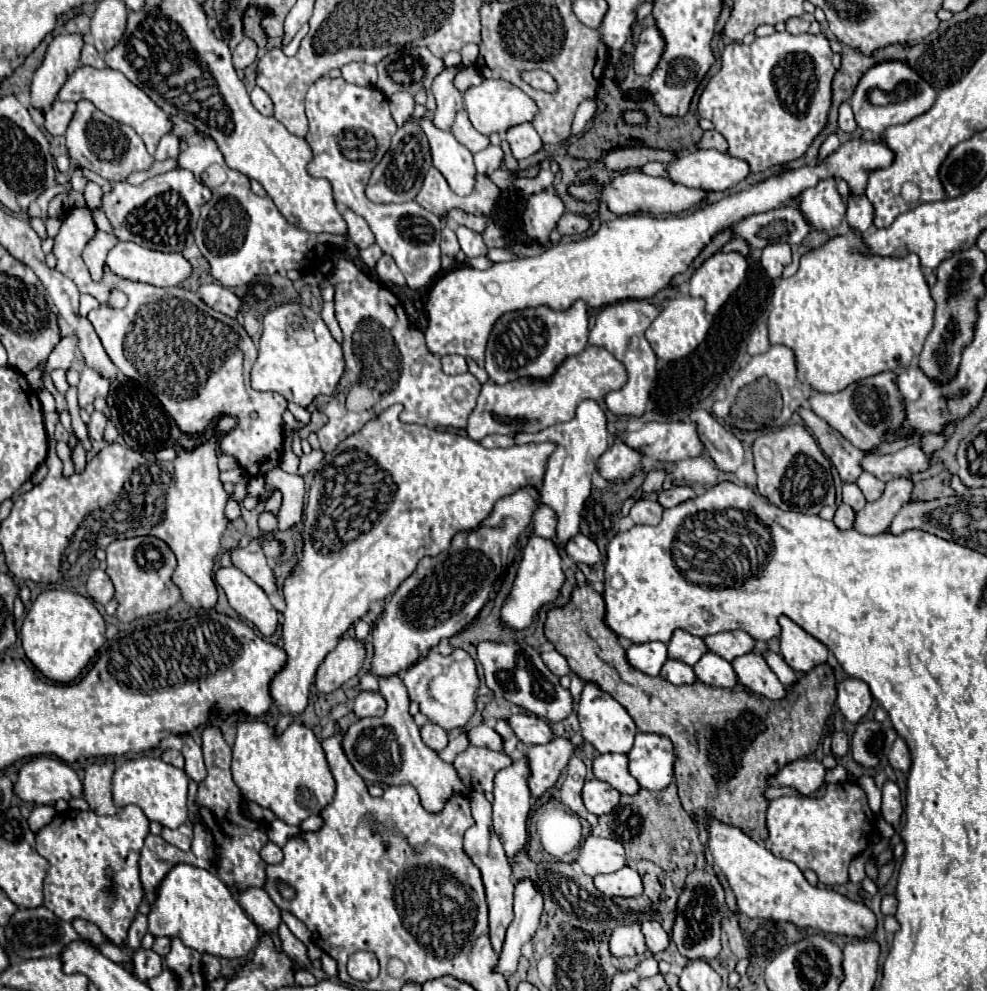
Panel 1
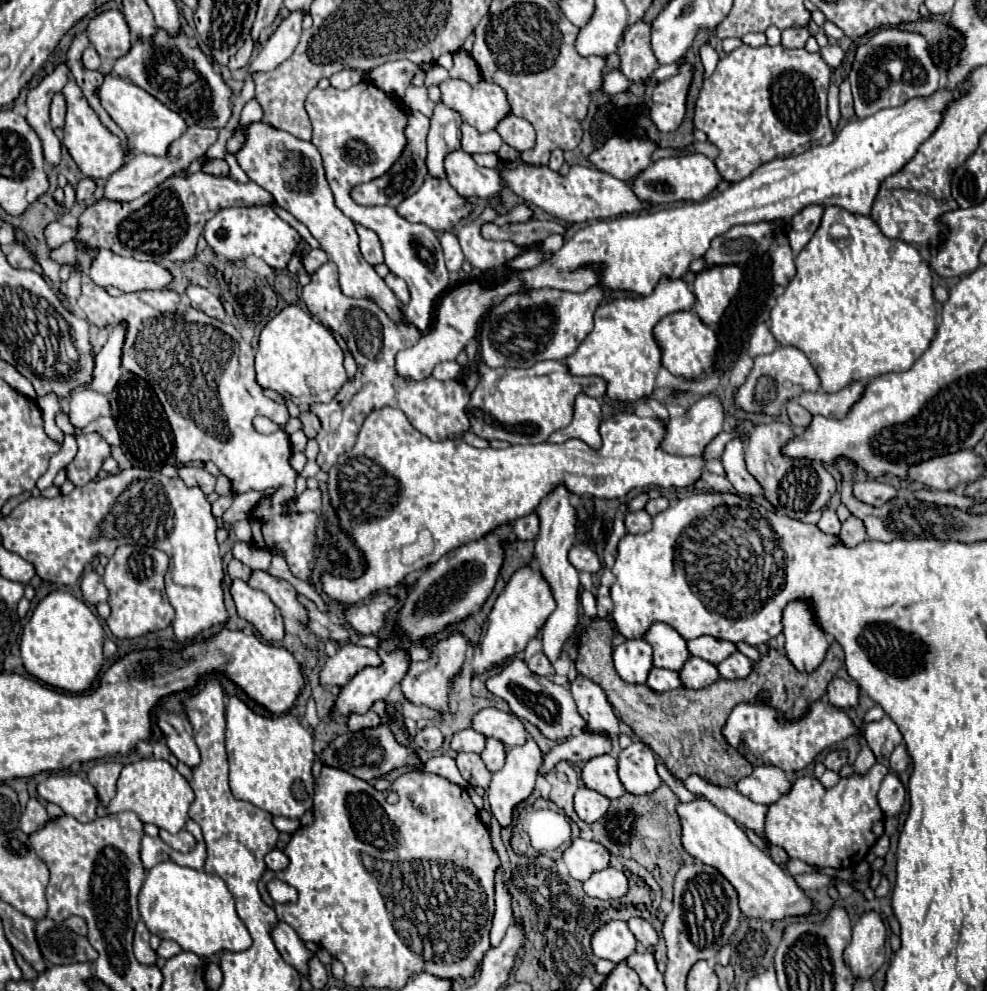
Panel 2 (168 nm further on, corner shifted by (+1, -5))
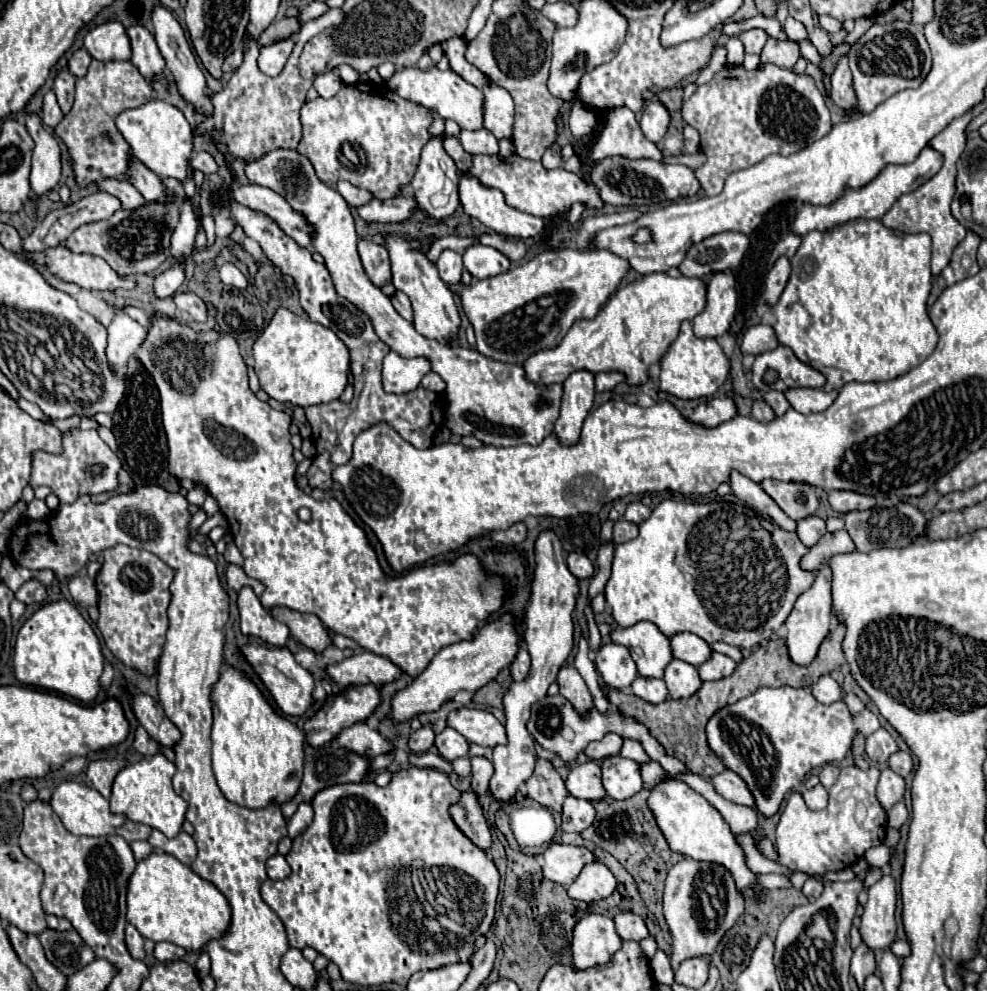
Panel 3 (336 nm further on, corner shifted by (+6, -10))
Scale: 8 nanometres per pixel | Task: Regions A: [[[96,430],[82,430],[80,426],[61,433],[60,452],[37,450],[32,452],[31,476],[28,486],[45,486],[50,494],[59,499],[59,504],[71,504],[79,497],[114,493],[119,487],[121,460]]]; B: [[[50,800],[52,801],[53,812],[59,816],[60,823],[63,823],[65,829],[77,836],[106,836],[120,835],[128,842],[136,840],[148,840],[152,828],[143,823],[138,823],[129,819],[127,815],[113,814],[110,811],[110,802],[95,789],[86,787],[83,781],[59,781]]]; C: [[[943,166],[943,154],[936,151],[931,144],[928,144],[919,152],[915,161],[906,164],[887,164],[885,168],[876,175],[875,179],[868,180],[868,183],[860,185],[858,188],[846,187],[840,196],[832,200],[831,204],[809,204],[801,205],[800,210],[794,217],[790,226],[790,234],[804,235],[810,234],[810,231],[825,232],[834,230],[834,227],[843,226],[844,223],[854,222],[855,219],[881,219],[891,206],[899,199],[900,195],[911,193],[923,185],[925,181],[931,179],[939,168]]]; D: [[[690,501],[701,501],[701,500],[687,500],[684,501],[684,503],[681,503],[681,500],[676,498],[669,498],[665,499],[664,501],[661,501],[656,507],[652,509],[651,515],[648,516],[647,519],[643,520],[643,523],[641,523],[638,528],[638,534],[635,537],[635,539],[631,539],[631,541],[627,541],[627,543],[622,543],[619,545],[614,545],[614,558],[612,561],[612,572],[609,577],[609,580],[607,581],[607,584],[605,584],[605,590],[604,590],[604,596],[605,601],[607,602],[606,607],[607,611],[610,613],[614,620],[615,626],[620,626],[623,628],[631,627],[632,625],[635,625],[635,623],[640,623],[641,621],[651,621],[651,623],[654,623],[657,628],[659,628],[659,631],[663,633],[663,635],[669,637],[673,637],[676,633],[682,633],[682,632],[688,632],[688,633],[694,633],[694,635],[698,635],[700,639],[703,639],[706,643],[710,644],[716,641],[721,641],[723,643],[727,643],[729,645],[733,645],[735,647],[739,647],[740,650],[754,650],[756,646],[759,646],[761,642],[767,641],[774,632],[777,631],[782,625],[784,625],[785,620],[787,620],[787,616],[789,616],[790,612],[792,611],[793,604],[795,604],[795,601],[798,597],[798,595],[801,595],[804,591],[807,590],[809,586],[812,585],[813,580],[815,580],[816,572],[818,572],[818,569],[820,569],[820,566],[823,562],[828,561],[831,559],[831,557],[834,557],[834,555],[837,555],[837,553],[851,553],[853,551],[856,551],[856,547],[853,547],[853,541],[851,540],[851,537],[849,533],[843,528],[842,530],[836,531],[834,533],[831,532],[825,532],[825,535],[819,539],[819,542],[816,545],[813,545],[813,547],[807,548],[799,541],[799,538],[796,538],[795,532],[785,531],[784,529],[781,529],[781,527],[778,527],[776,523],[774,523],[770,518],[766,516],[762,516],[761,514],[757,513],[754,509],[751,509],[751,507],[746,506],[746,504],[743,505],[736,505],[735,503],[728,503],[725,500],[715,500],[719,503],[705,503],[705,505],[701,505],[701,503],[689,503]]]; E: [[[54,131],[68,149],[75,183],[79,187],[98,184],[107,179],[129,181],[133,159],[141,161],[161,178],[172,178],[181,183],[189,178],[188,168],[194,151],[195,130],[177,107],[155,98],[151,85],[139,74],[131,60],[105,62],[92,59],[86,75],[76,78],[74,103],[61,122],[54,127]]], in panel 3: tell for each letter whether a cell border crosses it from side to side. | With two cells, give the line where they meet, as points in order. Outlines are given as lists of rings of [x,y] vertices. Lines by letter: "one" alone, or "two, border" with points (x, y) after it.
A: one
B: one
C: one
D: two, border (808, 548), (800, 557), (798, 564), (804, 570), (813, 570), (815, 572)
E: two, border (154, 98), (141, 106), (125, 109), (114, 121), (117, 130), (130, 147), (134, 158)

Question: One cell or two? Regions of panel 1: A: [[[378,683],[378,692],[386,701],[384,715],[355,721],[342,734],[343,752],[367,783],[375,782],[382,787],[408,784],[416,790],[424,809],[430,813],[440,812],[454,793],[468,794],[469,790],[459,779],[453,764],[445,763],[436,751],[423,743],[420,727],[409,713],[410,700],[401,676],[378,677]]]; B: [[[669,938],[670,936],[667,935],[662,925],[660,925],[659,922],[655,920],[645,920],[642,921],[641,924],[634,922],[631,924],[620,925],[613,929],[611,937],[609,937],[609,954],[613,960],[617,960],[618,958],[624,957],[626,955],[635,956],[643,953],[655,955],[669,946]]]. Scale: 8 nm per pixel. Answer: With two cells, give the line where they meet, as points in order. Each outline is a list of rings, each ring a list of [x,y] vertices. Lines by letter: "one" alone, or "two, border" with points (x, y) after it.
A: one
B: two, border (640, 924), (639, 928), (644, 936), (647, 952)

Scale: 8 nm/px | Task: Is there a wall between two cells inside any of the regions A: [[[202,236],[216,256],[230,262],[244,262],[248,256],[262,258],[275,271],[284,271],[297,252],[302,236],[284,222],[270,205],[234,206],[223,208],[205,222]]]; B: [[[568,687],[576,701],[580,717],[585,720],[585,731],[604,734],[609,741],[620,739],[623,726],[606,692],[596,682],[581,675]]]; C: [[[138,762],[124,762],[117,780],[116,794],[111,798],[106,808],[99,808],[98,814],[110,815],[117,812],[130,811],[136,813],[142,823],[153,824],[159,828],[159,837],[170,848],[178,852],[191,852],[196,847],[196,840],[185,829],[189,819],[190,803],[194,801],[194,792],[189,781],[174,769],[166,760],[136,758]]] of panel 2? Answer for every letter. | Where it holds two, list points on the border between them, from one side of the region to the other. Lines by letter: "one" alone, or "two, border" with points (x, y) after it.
A: one
B: one
C: two, border (159, 829), (166, 829), (171, 833), (176, 833), (182, 828), (184, 829)

